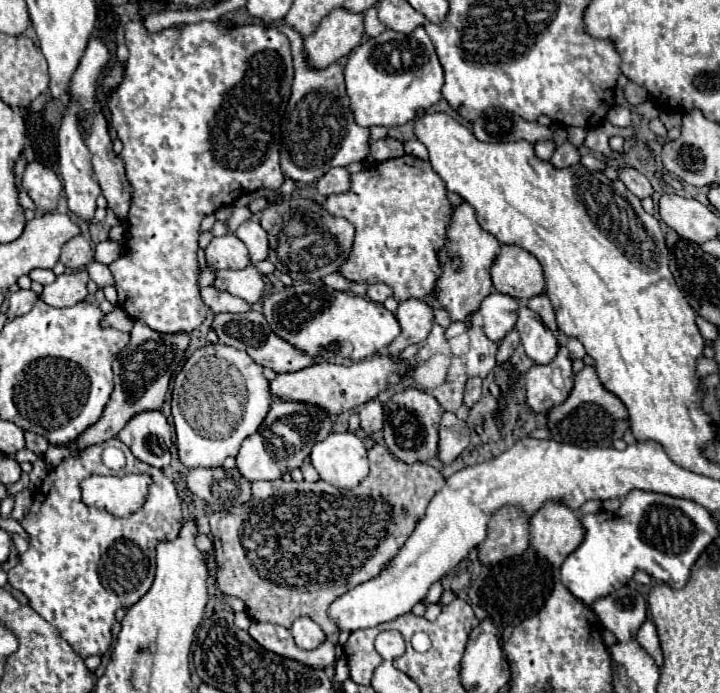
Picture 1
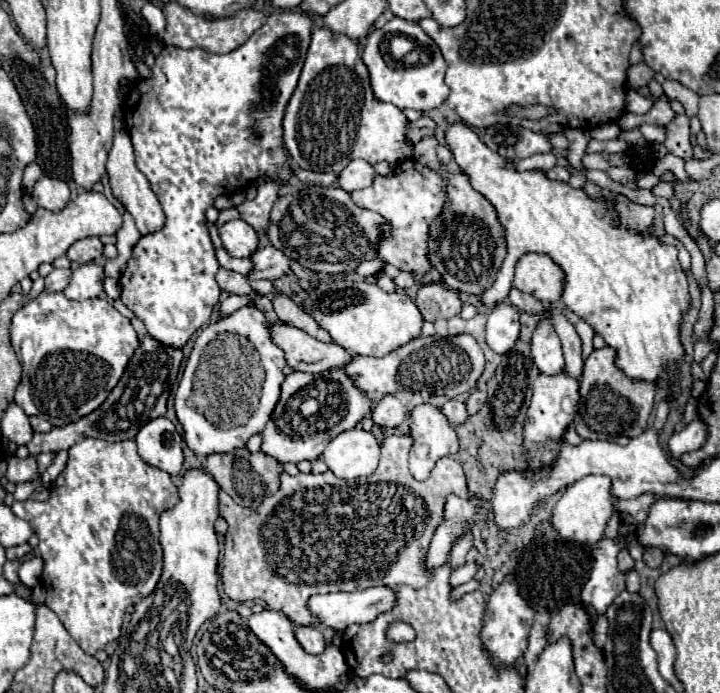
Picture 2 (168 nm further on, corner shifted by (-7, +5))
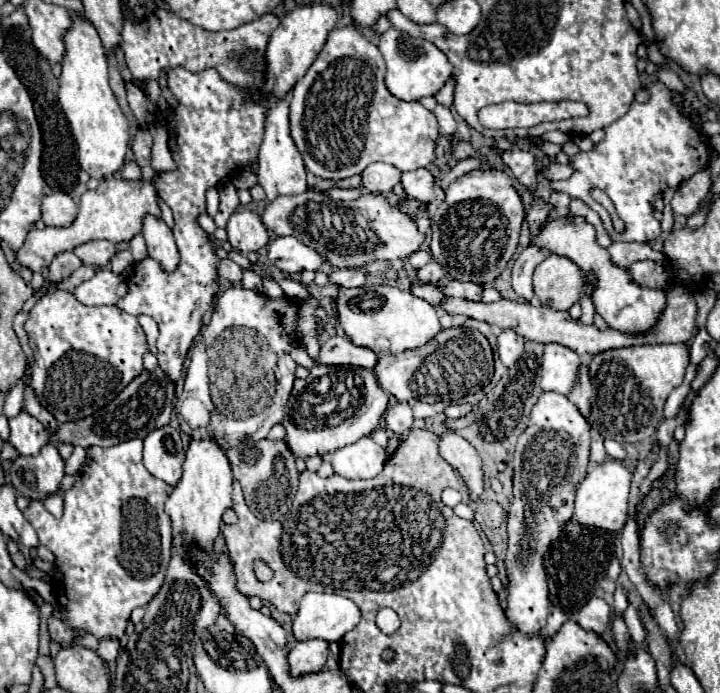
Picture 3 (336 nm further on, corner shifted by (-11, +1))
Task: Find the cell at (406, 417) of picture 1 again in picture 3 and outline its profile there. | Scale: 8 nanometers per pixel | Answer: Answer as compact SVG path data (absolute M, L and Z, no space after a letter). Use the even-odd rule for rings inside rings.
M446 429L444 433L440 433L438 451L444 461L448 461L454 469L462 471L462 477L468 483L470 499L478 499L482 493L482 469L476 449L458 433Z

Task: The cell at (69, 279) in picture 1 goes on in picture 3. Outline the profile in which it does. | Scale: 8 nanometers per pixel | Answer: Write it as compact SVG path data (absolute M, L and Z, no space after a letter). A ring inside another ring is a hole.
M98 269L96 275L76 287L74 297L84 305L114 305L118 301L116 289L122 283L122 277L108 271Z

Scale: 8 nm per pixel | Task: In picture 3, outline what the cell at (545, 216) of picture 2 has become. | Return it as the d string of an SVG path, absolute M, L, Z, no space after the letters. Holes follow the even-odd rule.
M532 197L530 209L526 213L528 229L530 229L530 245L536 245L538 249L548 249L554 255L568 257L574 261L582 273L584 273L584 287L592 285L590 299L594 303L594 309L602 319L608 323L608 327L626 333L626 335L644 335L648 333L662 317L666 309L666 291L664 289L650 289L636 283L626 267L618 267L612 259L608 249L600 247L596 241L596 229L586 223L584 217L550 217L554 211L554 205L544 201L542 197ZM594 273L596 281L590 281L588 275Z

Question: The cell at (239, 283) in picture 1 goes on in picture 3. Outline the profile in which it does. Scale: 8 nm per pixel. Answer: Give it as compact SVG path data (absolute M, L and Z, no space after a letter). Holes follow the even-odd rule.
M276 237L268 245L268 261L286 275L296 275L300 271L316 271L324 259L316 255L308 245L300 243L296 237Z

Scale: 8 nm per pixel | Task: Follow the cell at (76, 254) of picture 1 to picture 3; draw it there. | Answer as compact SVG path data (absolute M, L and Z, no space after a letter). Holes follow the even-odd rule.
M88 241L74 249L74 255L84 265L92 265L92 267L106 267L114 253L116 253L116 249L110 241Z

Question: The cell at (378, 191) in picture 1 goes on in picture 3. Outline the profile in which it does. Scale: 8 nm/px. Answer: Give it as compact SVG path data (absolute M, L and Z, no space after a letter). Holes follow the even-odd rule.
M412 197L400 199L400 201L398 201L398 203L394 203L394 205L396 205L396 209L398 209L398 211L406 213L412 221L416 221L416 211L418 211L418 209L426 209L426 211L428 211L428 203L422 203L422 201L412 199Z

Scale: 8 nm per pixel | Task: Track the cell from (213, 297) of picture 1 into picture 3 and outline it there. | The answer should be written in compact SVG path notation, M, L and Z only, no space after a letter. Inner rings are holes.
M222 259L218 265L218 275L224 277L230 283L240 283L242 281L242 269L232 261L232 259Z

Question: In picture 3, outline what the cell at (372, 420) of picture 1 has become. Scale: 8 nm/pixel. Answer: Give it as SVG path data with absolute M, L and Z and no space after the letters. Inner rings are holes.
M394 403L384 413L386 429L390 429L396 435L402 435L412 427L412 409L408 403Z

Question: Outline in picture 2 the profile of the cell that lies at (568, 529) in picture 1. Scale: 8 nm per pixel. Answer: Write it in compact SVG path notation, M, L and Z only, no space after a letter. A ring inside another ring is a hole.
M586 475L584 479L578 479L572 483L560 501L554 507L552 515L552 525L554 529L568 541L578 541L578 543L598 543L604 537L604 529L614 515L614 495L612 495L612 479L606 475Z

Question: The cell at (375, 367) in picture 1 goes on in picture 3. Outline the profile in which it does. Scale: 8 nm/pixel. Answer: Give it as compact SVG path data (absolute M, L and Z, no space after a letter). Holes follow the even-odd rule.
M452 327L440 331L424 347L402 351L400 355L382 355L374 367L374 375L384 393L398 401L426 401L426 403L456 403L458 399L480 391L490 383L494 373L492 349L486 337L476 329Z

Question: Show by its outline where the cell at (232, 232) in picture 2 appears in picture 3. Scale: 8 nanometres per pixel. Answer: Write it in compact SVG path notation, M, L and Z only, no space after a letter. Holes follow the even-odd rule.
M236 211L228 219L228 241L234 251L254 253L268 245L268 231L262 219L252 211Z

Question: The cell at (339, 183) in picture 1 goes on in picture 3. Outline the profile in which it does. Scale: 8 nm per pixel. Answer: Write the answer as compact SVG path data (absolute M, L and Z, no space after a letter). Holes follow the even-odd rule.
M370 163L362 173L362 187L368 193L382 193L388 195L392 193L392 187L400 183L400 171L396 167L388 167L386 163Z

